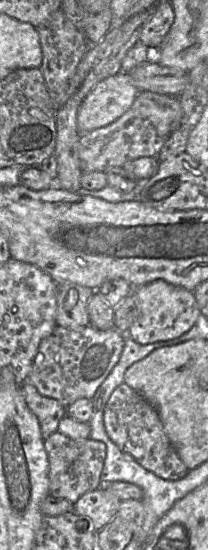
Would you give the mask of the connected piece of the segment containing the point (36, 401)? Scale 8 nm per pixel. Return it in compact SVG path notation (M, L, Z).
M24 382L20 390L31 412L37 417L43 439L57 431L59 421L67 414L66 407L56 399L41 395L29 382Z

